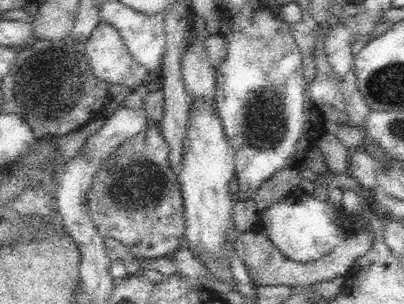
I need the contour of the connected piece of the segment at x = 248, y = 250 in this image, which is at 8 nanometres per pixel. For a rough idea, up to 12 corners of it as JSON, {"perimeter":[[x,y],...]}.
{"perimeter":[[374,224],[310,262],[287,259],[264,233],[238,234],[253,286],[310,288],[344,277],[375,243]]}

